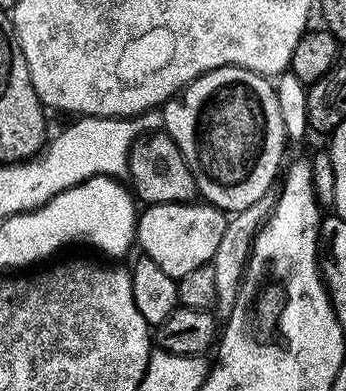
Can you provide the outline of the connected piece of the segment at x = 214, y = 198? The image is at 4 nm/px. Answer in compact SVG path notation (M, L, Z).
M239 66L208 70L165 103L163 114L166 121L165 133L180 148L196 180L199 195L209 205L223 212L233 212L248 208L248 204L256 204L260 196L271 193L270 185L273 182L275 185L283 169L282 153L286 150L288 139L284 120L280 116L280 100L276 100L276 86L267 75Z

